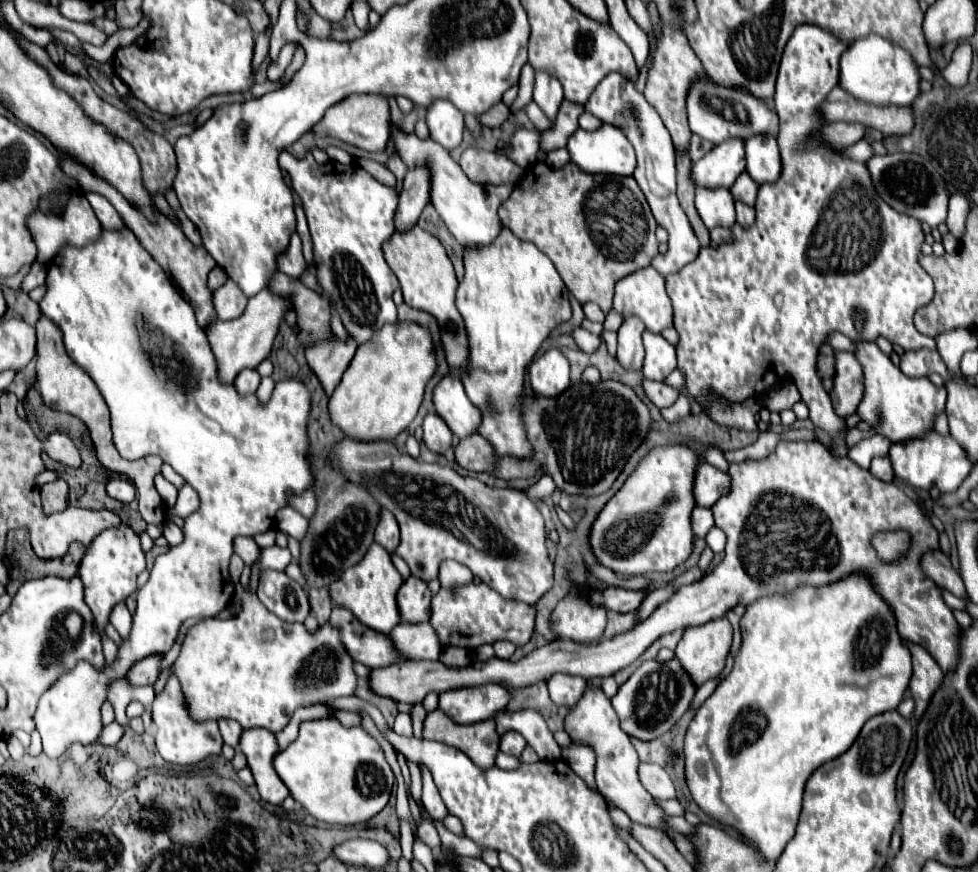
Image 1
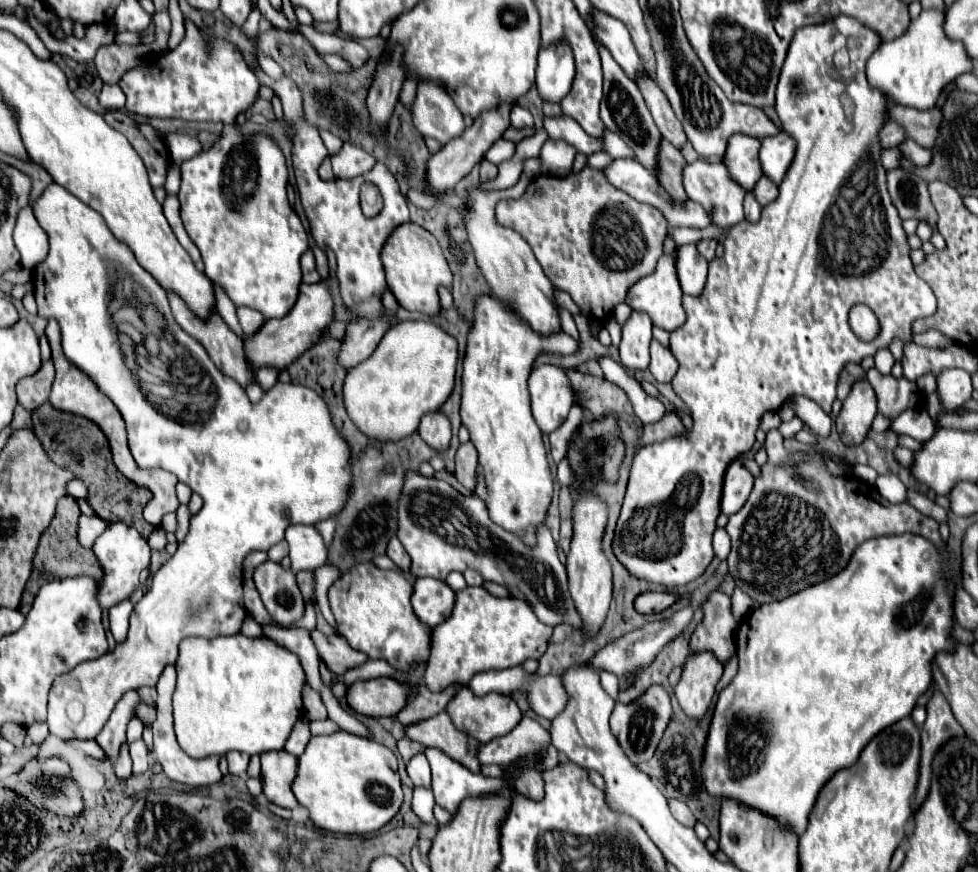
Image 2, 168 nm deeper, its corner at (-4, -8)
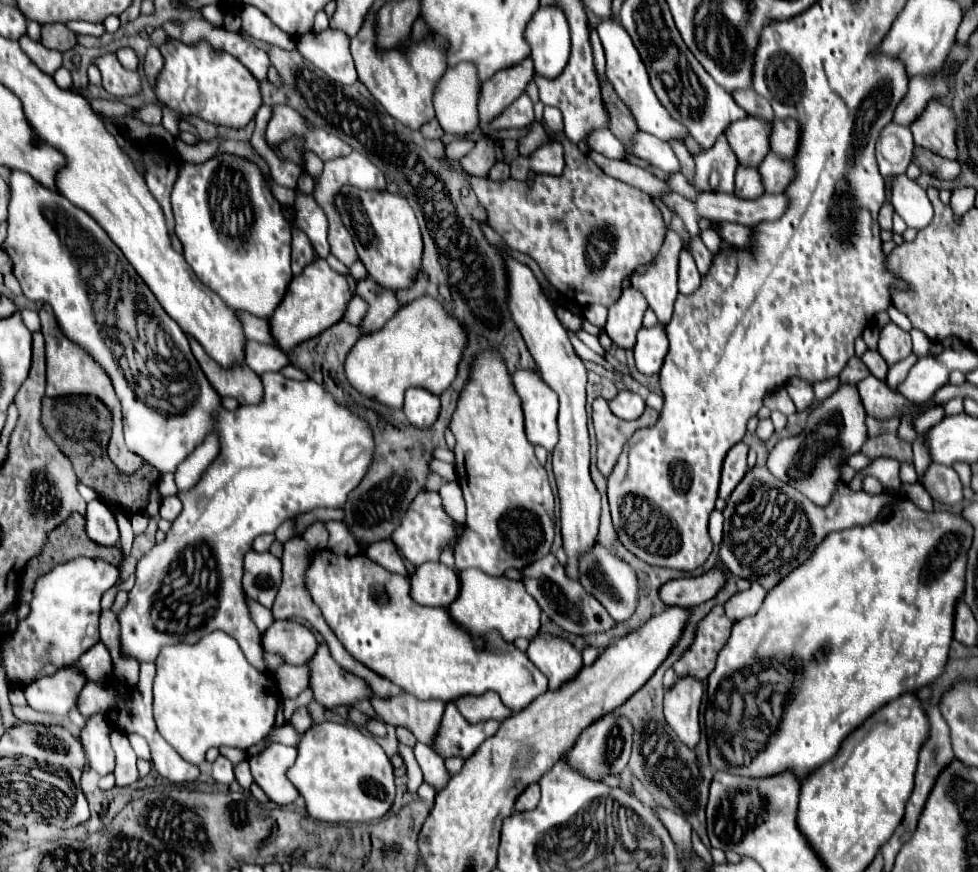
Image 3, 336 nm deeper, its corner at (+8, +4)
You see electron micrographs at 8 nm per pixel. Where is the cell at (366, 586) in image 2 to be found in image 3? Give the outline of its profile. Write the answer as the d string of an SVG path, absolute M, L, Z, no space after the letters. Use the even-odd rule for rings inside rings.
M329 549L315 551L305 571L305 589L309 591L313 603L319 605L329 629L353 659L421 701L439 699L449 703L463 695L483 695L487 691L495 691L505 707L511 711L521 711L547 691L547 677L513 643L503 641L499 633L489 633L487 637L471 637L451 619L445 607L425 607L415 603L411 599L409 579L387 573L365 555L345 557Z

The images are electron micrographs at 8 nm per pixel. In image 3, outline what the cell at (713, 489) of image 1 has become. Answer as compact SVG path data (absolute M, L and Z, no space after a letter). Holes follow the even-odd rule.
M737 443L725 457L723 463L723 473L721 473L721 487L719 487L719 497L727 499L731 491L737 487L737 483L745 477L747 473L747 453L749 447L745 443Z

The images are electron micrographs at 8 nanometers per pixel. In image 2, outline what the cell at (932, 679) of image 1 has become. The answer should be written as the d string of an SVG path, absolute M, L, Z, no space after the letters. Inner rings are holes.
M935 687L935 693L927 703L927 719L921 731L921 769L919 769L919 783L915 789L915 809L927 797L933 755L953 735L961 735L961 725L957 723L947 699Z

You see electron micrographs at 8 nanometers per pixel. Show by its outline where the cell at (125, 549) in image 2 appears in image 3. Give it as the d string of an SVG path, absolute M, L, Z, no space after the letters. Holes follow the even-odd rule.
M95 499L87 503L87 535L99 545L117 545L119 543L119 529L113 517L113 511L105 507L103 501Z

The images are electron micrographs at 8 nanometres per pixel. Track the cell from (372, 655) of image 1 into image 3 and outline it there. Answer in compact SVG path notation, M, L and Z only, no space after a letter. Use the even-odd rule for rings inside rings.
M275 621L261 635L261 643L263 643L261 647L267 653L281 655L287 665L307 663L317 649L313 633L293 621Z

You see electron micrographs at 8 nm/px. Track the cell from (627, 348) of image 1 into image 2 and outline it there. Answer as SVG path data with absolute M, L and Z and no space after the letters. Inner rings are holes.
M633 311L623 325L623 339L619 343L621 363L633 371L645 371L649 365L649 341L651 341L651 319L645 313Z

